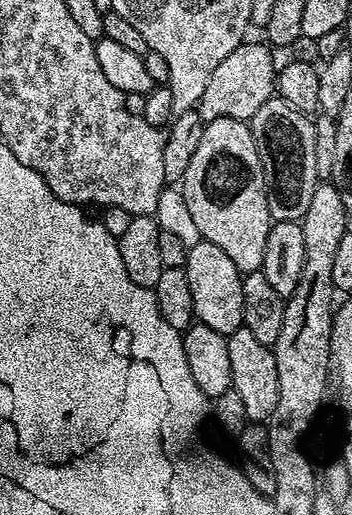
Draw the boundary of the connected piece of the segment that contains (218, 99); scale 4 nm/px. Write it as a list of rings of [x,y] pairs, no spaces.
[[[245,41],[233,53],[229,53],[213,71],[205,87],[205,93],[199,98],[198,112],[204,122],[211,122],[221,116],[229,116],[243,122],[250,121],[261,105],[271,99],[277,89],[277,62],[272,48],[265,44]]]

